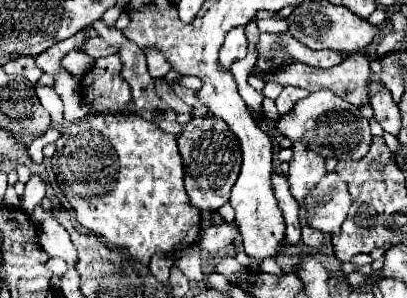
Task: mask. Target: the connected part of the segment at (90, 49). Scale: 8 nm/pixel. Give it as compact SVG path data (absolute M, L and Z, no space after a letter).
M94 37L94 39L88 39L88 45L82 51L88 53L92 59L100 59L100 57L118 53L118 47L116 45L106 45L100 37Z

